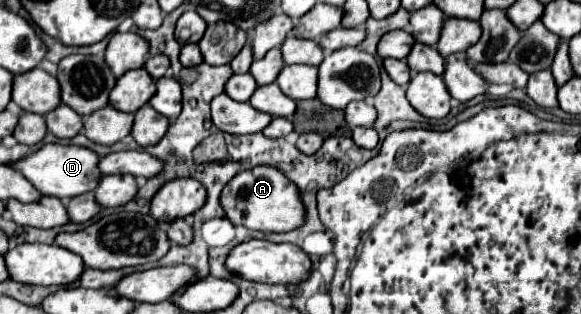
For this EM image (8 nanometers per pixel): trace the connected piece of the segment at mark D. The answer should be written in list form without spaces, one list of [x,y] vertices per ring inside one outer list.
[[[50,143],[50,145],[44,145],[40,151],[36,151],[34,155],[30,155],[30,159],[22,159],[22,163],[18,163],[18,171],[42,195],[52,195],[52,197],[66,201],[76,195],[94,191],[98,187],[98,183],[102,179],[102,173],[98,169],[98,161],[100,161],[100,157],[86,147]]]

